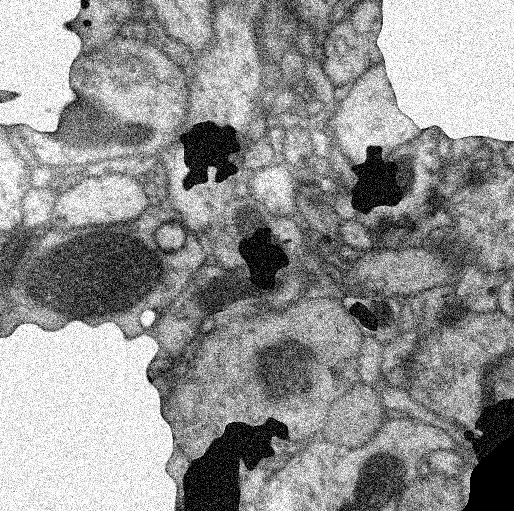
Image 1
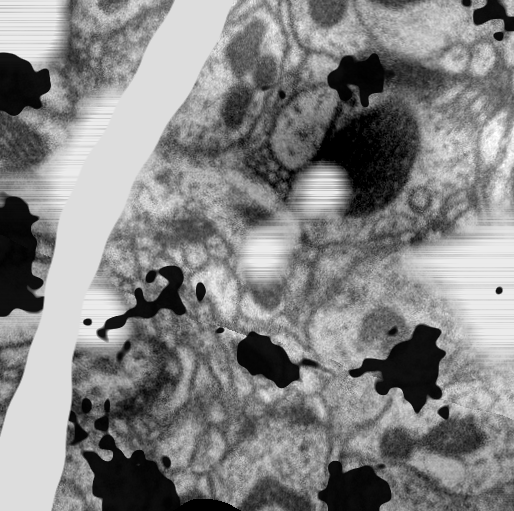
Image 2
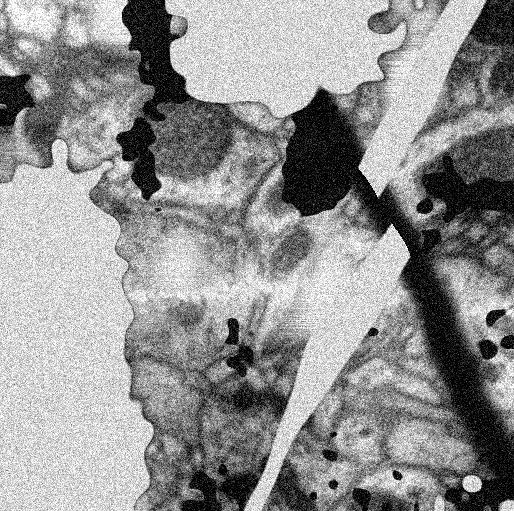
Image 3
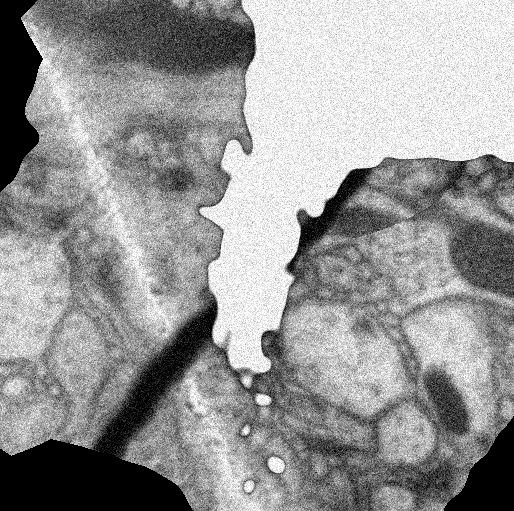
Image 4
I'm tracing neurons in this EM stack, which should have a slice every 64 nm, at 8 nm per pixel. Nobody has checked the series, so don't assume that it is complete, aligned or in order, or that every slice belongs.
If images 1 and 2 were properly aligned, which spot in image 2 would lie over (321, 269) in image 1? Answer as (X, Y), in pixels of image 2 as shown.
(231, 339)

